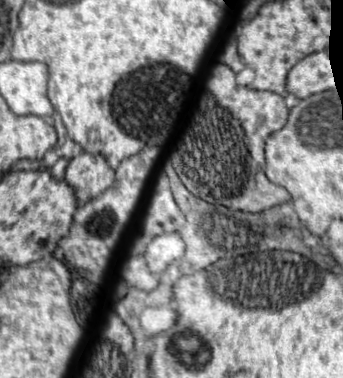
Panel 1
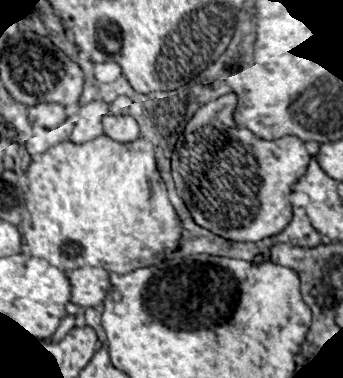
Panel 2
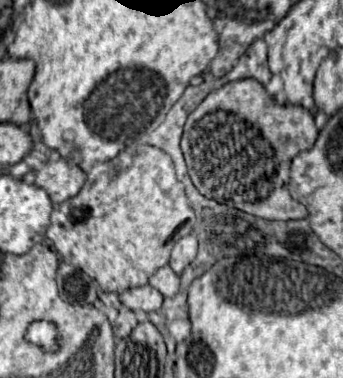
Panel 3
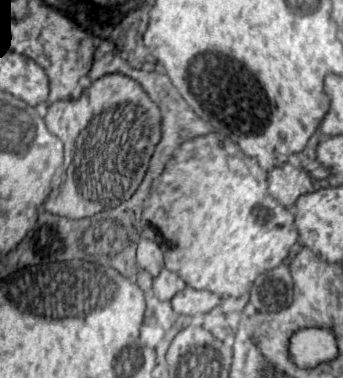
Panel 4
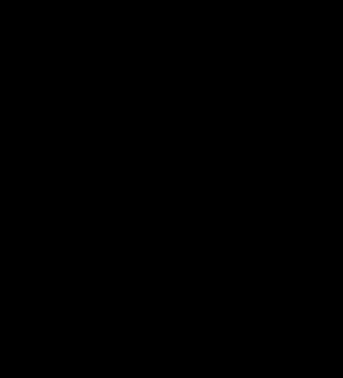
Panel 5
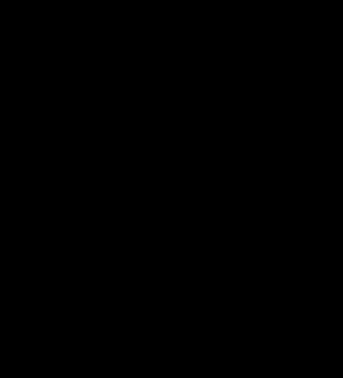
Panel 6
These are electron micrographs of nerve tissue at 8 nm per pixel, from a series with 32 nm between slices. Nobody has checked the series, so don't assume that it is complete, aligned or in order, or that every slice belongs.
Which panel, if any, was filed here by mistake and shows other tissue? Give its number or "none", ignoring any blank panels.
none

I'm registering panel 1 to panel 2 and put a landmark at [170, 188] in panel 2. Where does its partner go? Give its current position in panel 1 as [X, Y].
[171, 173]

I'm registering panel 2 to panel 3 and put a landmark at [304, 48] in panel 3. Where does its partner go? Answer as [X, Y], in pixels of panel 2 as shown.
[339, 202]

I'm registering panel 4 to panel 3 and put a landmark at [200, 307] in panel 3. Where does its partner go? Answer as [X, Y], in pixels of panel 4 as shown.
[131, 311]

